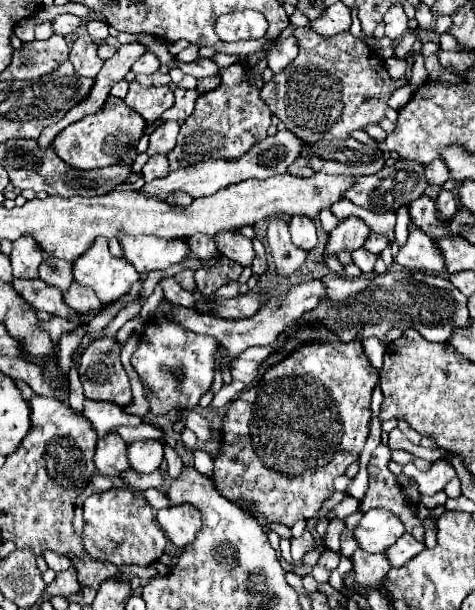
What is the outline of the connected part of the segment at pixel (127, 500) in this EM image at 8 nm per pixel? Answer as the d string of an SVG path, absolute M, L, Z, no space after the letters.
M109 489L97 495L91 495L83 503L83 545L85 551L95 561L109 561L117 567L121 565L151 565L163 555L165 533L159 529L153 507L147 503L141 491L131 489Z

